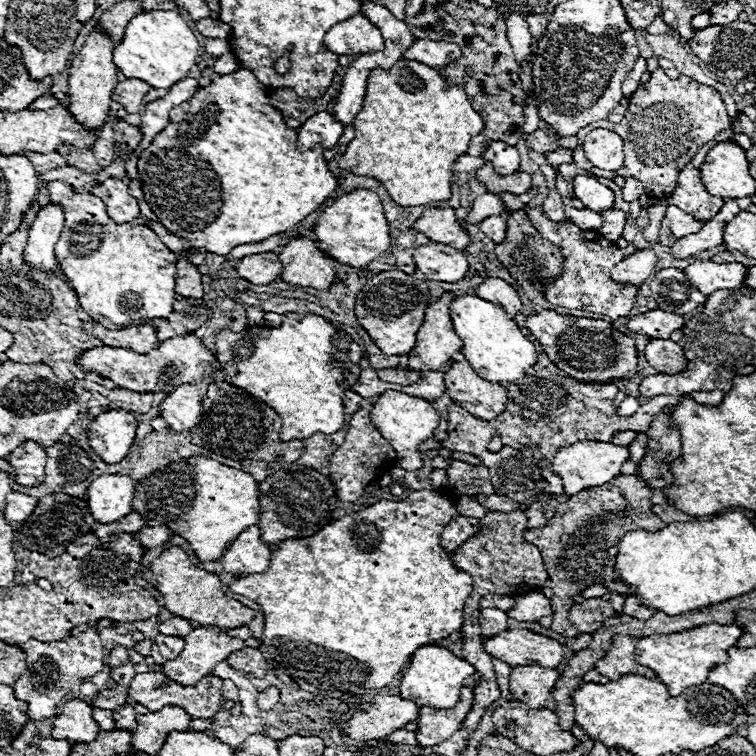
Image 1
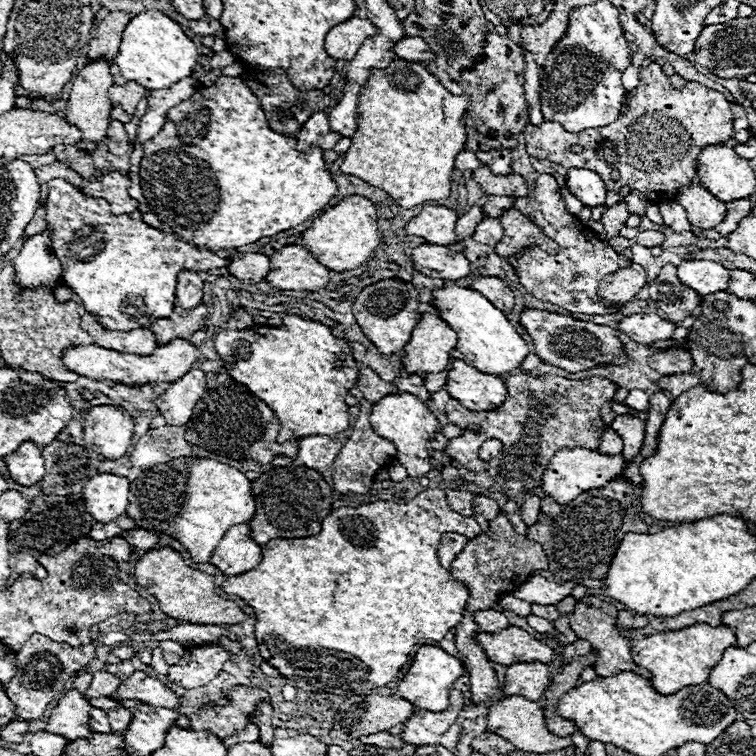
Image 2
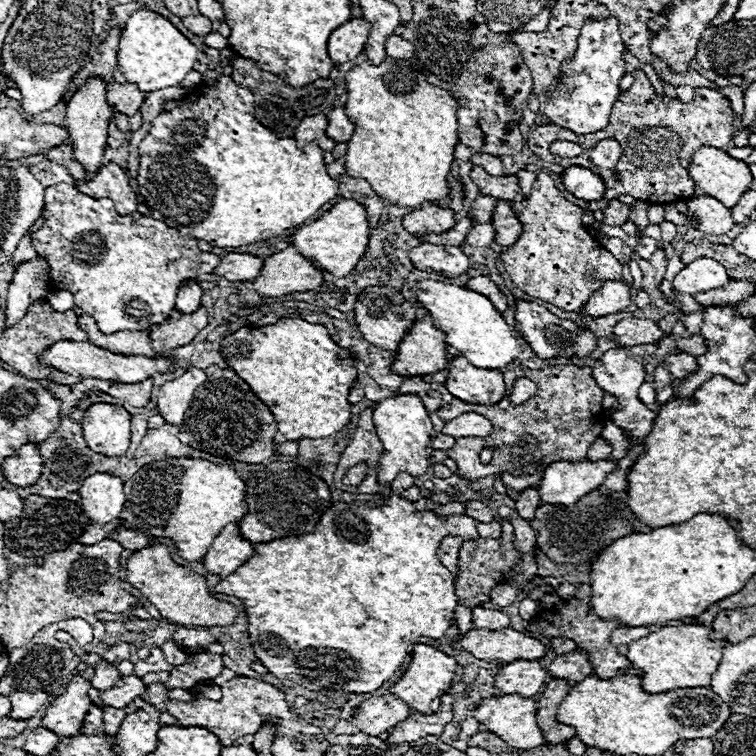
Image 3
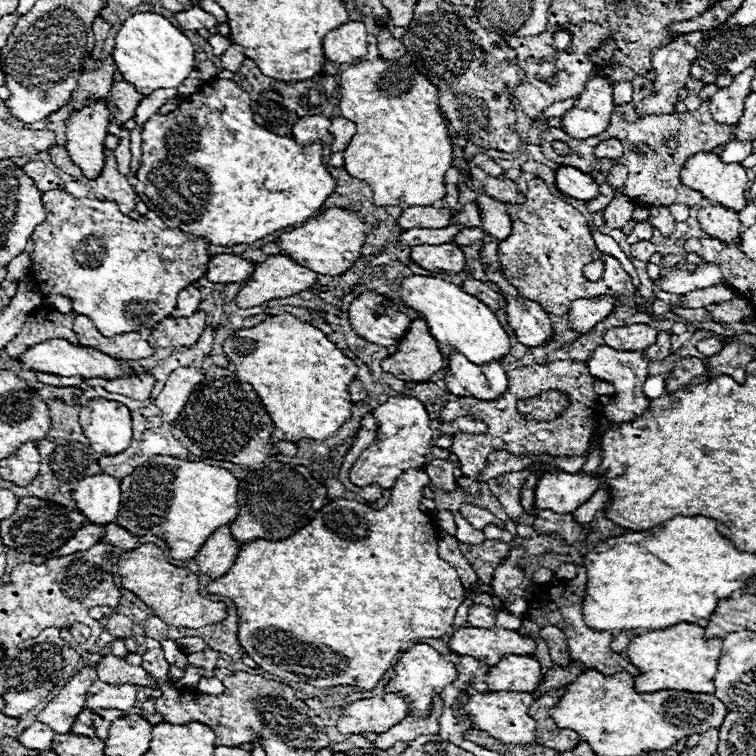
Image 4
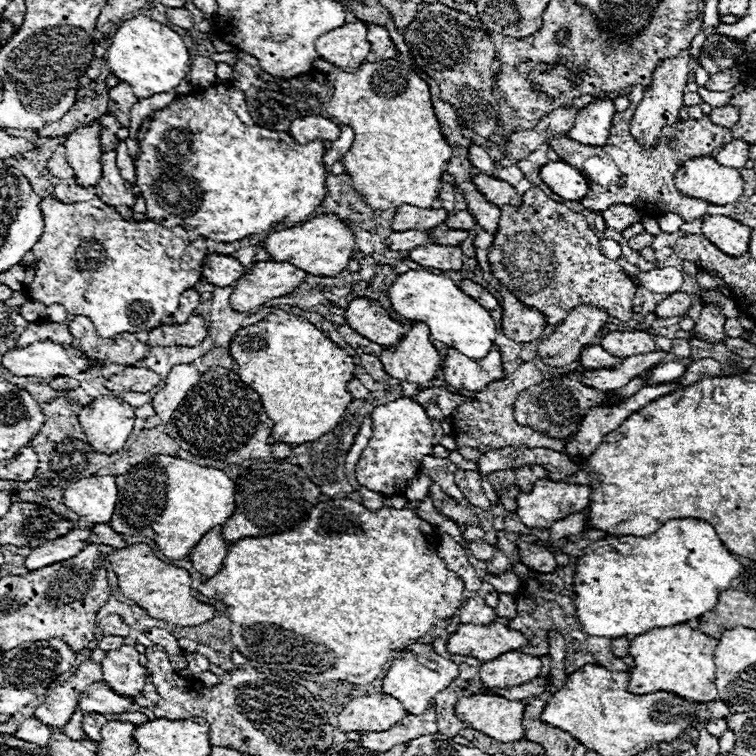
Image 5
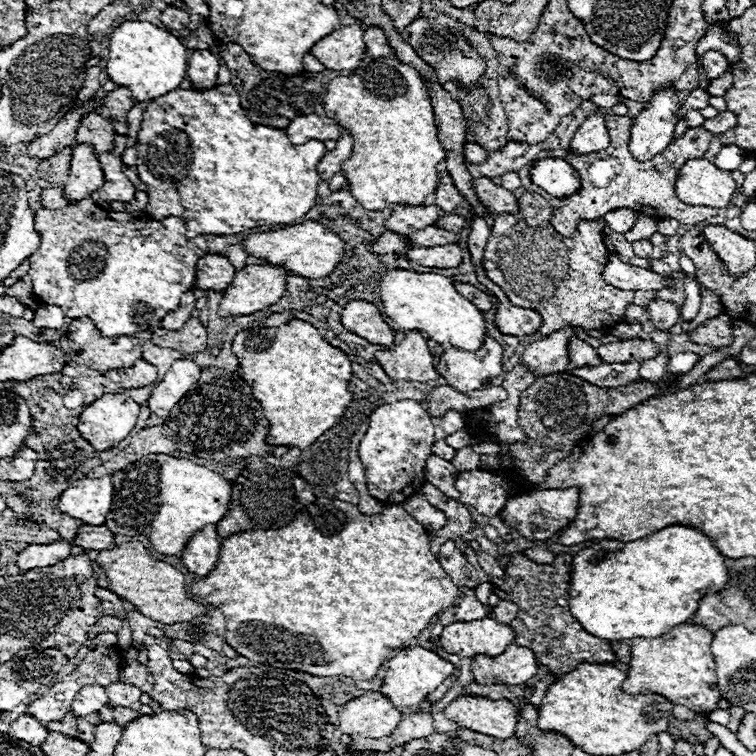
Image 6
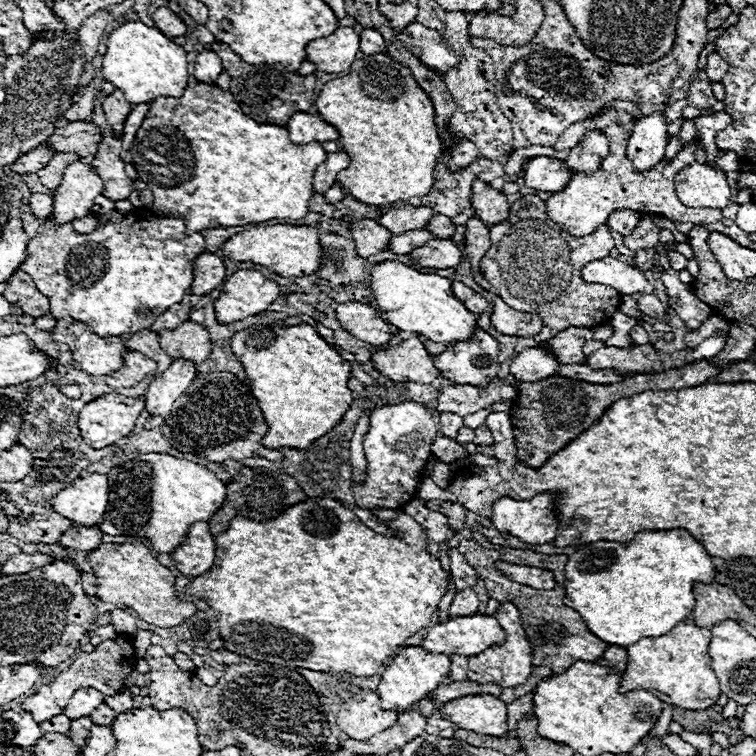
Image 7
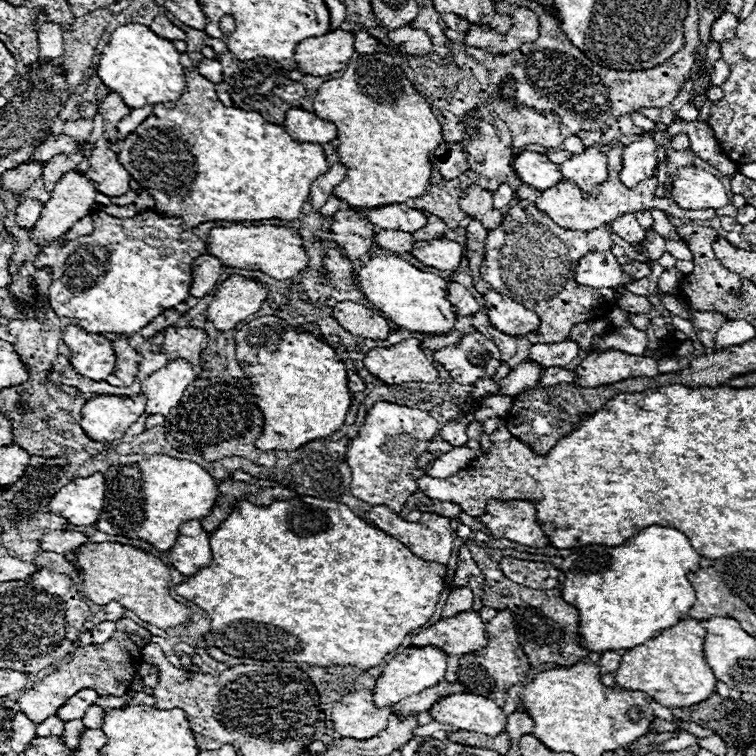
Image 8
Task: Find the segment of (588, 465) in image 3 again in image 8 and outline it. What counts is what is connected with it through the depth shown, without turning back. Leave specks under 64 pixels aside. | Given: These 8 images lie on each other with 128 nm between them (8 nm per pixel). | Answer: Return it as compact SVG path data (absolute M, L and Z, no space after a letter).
M488 500L486 512L478 518L496 538L506 538L530 548L542 548L548 538L536 522L536 508L532 502L498 502Z

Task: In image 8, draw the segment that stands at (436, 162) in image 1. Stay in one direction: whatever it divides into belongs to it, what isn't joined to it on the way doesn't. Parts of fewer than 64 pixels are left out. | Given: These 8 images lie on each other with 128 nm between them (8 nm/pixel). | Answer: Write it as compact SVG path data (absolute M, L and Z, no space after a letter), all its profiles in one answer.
M384 52L374 54L356 54L346 72L340 78L324 82L314 96L314 112L320 118L326 118L338 128L338 160L348 168L346 178L338 188L334 188L334 196L338 200L348 202L352 208L376 208L386 204L402 204L408 198L420 198L426 192L430 182L432 164L430 150L442 144L442 130L432 114L426 98L416 92L412 82L406 78L404 70L394 64L394 56Z

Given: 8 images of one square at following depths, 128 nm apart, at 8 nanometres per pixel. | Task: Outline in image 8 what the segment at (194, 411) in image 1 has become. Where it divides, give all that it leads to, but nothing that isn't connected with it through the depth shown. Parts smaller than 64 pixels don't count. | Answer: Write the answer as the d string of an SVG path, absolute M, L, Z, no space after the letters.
M178 358L168 362L158 372L142 380L142 394L146 396L146 414L168 416L170 410L180 402L186 386L194 380L192 366Z

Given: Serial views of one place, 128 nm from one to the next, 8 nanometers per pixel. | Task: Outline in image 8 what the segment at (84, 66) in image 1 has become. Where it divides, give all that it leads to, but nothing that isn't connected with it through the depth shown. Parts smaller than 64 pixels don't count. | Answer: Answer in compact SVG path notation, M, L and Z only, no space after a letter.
M74 170L66 172L66 176L62 176L62 180L58 180L56 188L52 190L52 198L44 204L42 214L40 214L36 226L30 232L30 238L40 246L40 244L48 244L48 242L60 238L62 234L66 234L76 220L80 220L82 216L86 216L86 214L92 212L90 208L96 204L94 202L96 192L98 190L94 188L94 184L90 180L86 180L82 174L78 174Z

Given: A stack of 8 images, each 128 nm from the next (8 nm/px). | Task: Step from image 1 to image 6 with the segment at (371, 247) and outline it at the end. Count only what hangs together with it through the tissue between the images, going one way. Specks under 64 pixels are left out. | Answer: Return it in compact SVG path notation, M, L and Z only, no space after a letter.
M306 220L304 224L284 226L280 230L250 234L242 242L242 246L250 256L266 258L270 264L282 266L290 274L304 276L304 278L324 278L324 276L328 276L340 264L342 254L344 254L344 242L340 240L340 236L326 230L316 220Z

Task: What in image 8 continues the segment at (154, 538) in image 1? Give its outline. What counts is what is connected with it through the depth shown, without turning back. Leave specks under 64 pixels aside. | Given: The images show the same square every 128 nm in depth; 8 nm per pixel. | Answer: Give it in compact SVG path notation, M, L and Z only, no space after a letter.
M50 532L46 538L40 538L40 548L44 552L74 552L78 546L88 542L88 536L82 532Z

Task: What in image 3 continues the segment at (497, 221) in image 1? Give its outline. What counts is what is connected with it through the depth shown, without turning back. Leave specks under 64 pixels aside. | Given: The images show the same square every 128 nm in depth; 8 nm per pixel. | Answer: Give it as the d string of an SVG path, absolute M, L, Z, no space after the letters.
M474 224L470 228L470 232L466 234L466 244L470 246L478 246L478 248L484 248L484 246L490 246L490 242L494 242L494 226L492 224Z

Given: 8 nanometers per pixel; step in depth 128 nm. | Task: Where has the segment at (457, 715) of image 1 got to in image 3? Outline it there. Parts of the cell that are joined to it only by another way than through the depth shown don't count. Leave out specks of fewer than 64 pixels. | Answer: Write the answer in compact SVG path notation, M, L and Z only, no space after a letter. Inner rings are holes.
M444 696L444 708L442 712L434 712L434 716L422 716L418 712L412 712L402 724L396 724L386 744L402 744L402 742L416 742L422 736L440 736L446 722L452 720L452 708L450 708L450 696ZM448 700L448 702L446 702Z

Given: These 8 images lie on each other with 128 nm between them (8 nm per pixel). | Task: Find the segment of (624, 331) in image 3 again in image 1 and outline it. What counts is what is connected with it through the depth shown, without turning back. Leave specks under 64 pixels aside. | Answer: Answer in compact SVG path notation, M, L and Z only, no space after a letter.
M650 310L646 314L632 316L626 324L632 332L648 336L648 338L670 338L674 330L680 330L684 326L682 316L664 312L664 310Z

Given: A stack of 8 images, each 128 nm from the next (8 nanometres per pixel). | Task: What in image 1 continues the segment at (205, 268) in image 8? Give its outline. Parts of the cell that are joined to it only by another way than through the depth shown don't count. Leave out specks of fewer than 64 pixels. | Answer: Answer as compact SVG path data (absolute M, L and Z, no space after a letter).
M272 252L250 254L250 256L244 256L242 260L238 260L236 272L240 278L262 286L262 284L270 284L270 282L278 280L278 276L282 272L282 264L280 264L278 256Z

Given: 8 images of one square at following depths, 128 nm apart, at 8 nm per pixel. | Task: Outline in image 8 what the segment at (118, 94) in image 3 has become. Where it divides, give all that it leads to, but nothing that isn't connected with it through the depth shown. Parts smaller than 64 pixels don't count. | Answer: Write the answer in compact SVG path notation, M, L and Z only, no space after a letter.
M110 92L110 94L98 104L98 114L104 118L104 122L116 124L118 120L122 120L124 116L130 114L130 108L126 108L126 104L122 102L122 96L118 96L118 92Z

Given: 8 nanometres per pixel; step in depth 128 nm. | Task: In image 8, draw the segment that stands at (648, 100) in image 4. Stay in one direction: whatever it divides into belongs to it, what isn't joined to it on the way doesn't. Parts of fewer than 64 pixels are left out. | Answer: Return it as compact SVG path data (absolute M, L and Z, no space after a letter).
M646 132L636 142L624 148L622 170L618 178L626 188L634 188L638 182L654 176L656 164L656 144L650 132Z

